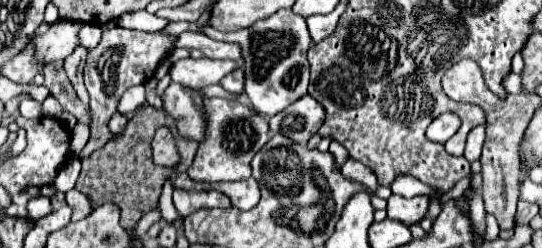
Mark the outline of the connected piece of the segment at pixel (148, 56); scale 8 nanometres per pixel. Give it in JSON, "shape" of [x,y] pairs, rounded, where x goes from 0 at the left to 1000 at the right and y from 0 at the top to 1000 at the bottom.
{"shape":[[[203,101],[188,133],[185,173],[162,206],[162,238],[155,262],[155,335],[166,375],[170,496],[166,496],[166,560],[148,609],[144,641],[166,633],[177,601],[192,593],[199,560],[207,560],[210,536],[199,520],[199,488],[214,456],[225,375],[236,351],[247,351],[280,319],[295,246],[317,214],[321,173],[325,173],[325,141],[310,141],[303,125],[266,133],[266,125],[244,125],[244,117],[229,117],[218,101]]]}

